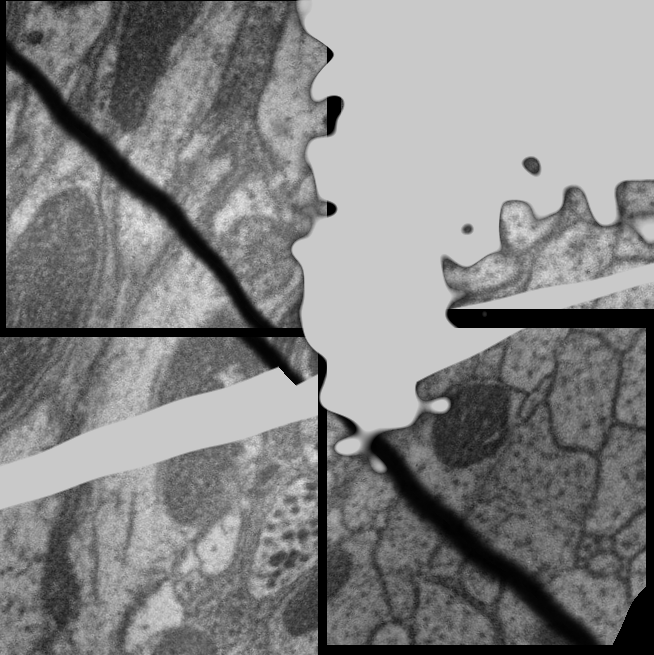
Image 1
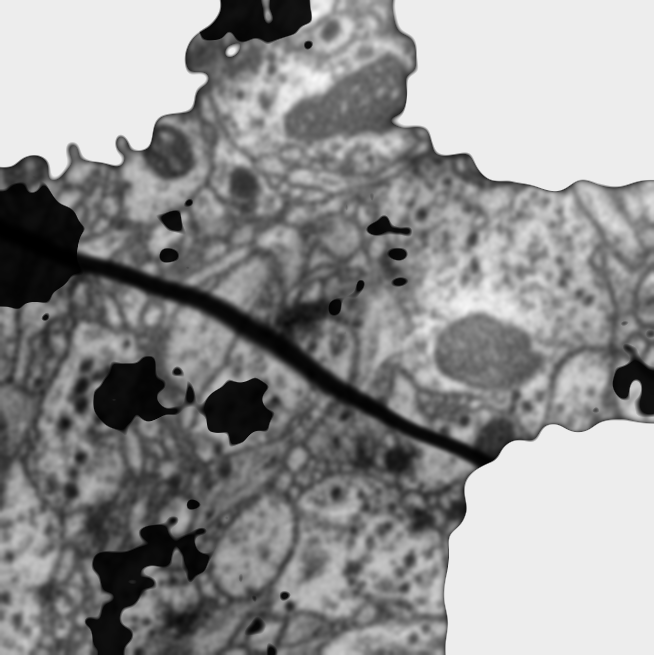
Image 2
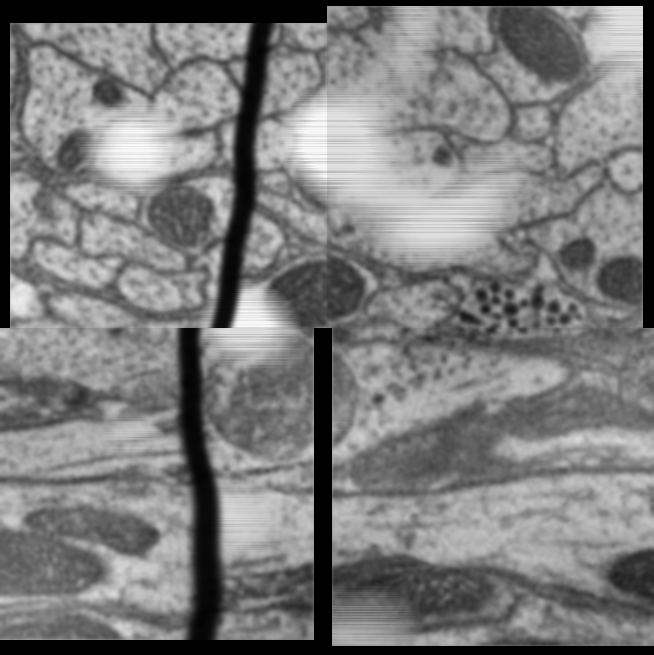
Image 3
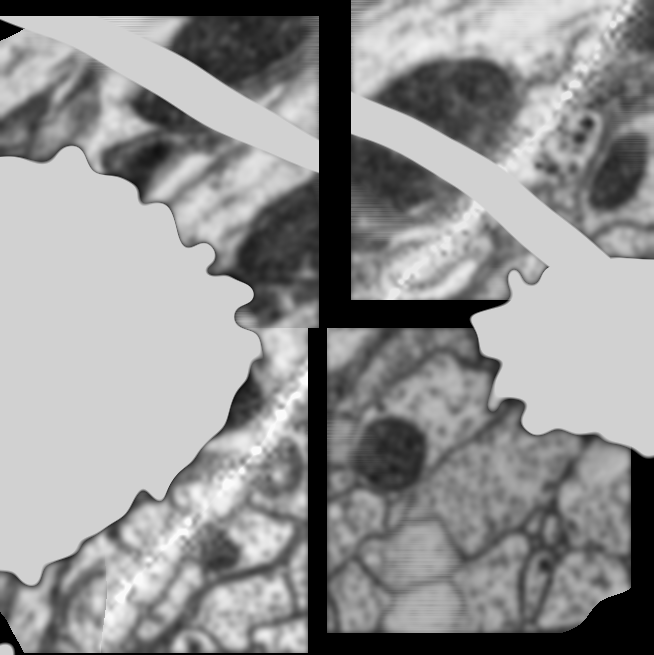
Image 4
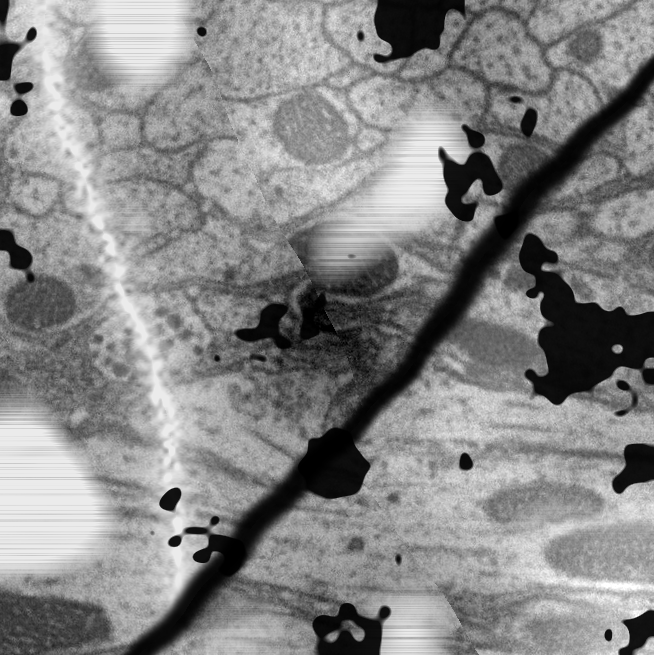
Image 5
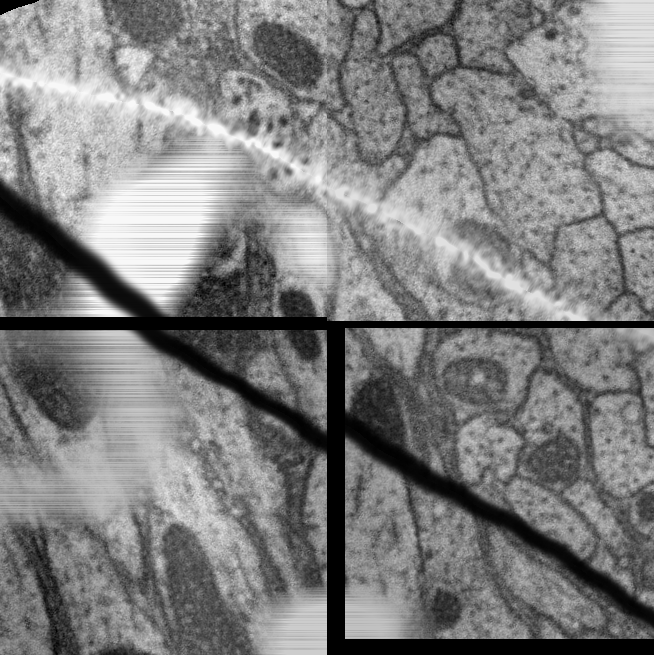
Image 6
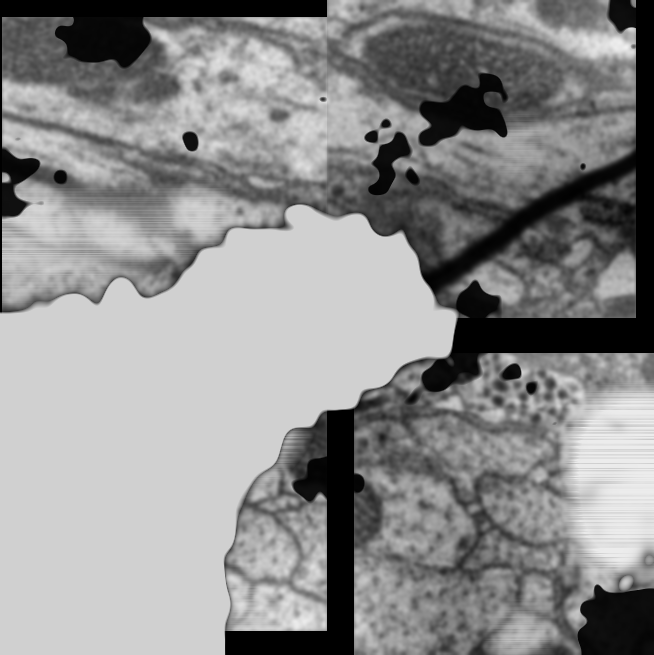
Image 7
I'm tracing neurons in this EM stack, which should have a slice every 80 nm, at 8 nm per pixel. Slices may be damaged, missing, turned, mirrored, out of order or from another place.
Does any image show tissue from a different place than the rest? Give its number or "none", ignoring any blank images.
2

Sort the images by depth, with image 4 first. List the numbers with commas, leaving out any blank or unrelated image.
4, 6, 1, 7, 3, 5

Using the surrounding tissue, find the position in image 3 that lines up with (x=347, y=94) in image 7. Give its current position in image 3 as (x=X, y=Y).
(x=275, y=546)

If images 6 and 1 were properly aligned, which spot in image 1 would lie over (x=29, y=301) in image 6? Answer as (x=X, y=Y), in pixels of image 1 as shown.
(x=22, y=302)

